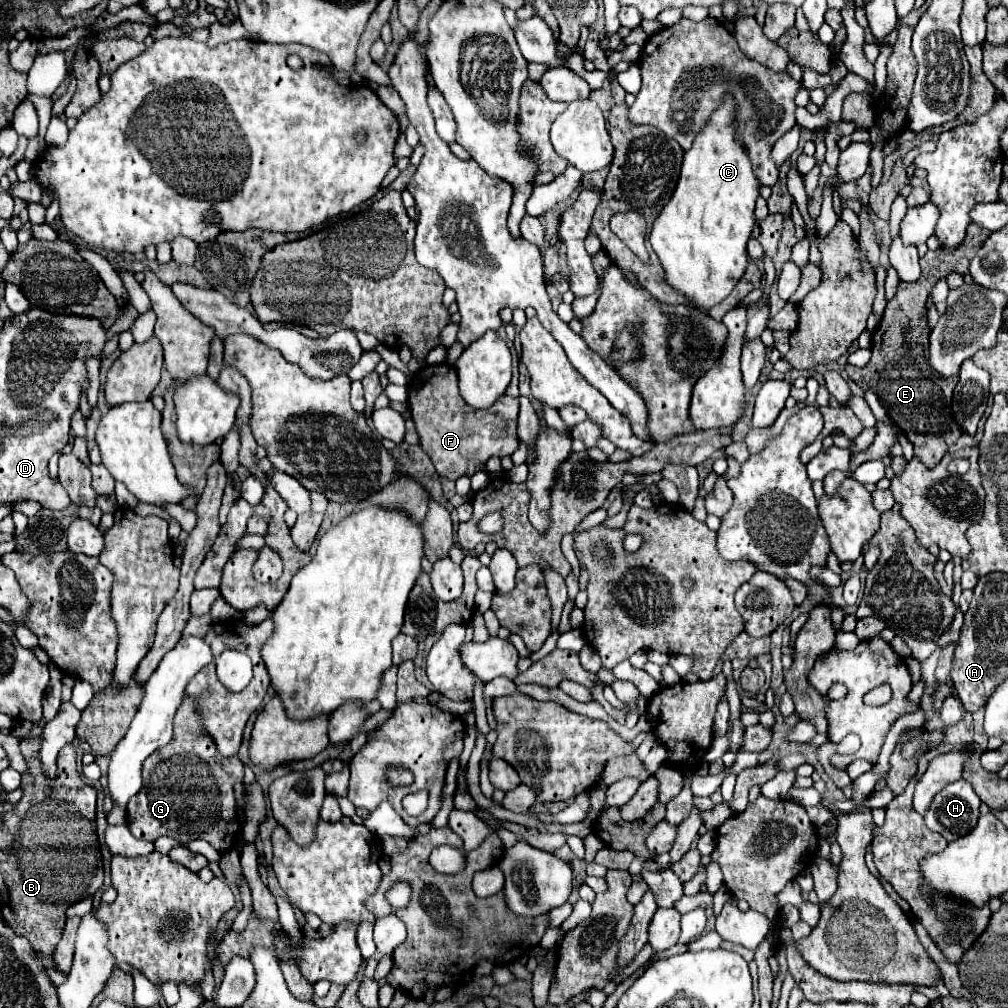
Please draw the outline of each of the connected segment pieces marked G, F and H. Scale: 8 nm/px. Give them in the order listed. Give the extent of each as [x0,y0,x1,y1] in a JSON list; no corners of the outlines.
[[127,698,243,854],[409,364,519,480],[925,780,981,842]]

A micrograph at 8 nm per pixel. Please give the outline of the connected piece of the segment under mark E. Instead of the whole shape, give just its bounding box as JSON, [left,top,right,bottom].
[845,224,991,468]

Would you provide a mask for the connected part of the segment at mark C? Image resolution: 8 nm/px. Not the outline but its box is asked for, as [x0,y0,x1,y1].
[649,96,759,312]

